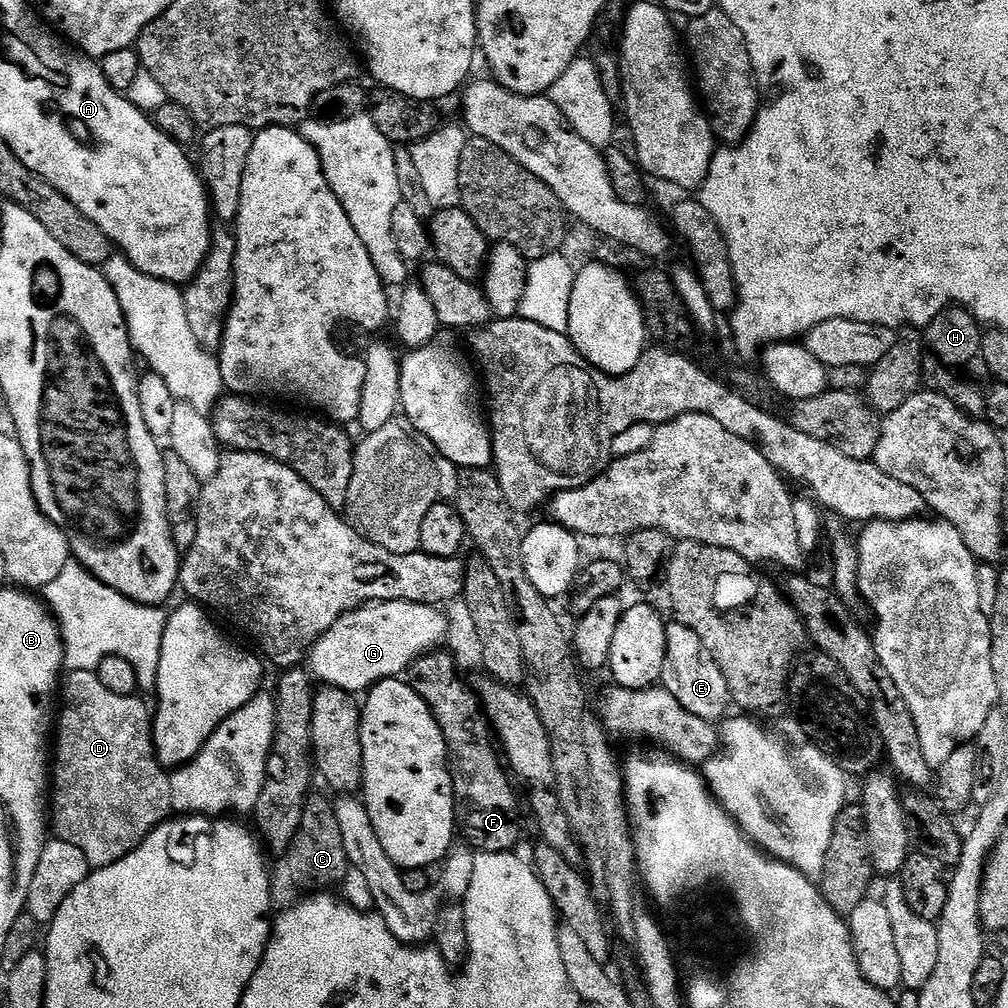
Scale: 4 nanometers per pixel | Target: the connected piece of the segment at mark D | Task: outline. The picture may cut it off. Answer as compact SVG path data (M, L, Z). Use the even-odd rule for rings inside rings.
M69 671L67 676L62 684L64 709L60 712L60 729L54 732L56 764L54 760L50 772L50 828L56 831L55 839L78 846L93 869L105 868L126 858L126 854L173 815L172 777L156 757L156 746L152 743L153 717L149 705L147 708L139 695L123 696L106 690L95 671Z

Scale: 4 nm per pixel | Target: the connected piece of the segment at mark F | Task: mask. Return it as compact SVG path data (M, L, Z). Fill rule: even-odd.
M433 650L415 660L408 667L406 683L426 702L444 735L456 795L456 819L462 836L464 832L463 839L481 852L512 852L520 840L522 800L516 797L508 781L505 765L496 758L498 750L480 697L464 685L463 678L456 673L455 658L444 651Z

